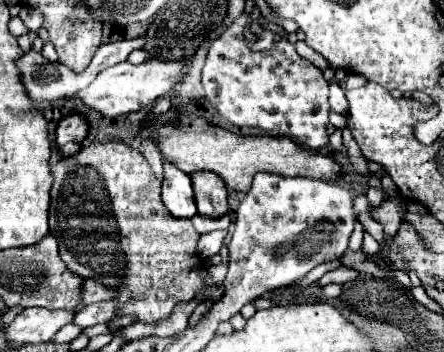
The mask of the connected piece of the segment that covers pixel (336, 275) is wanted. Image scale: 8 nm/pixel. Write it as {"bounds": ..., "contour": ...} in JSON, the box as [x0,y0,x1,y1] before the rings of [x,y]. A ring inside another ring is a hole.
{"bounds":[317,266,357,286],"contour":[[[341,266],[331,272],[326,273],[324,277],[318,280],[317,284],[320,286],[325,286],[331,283],[344,284],[355,280],[357,276],[357,271]]]}

